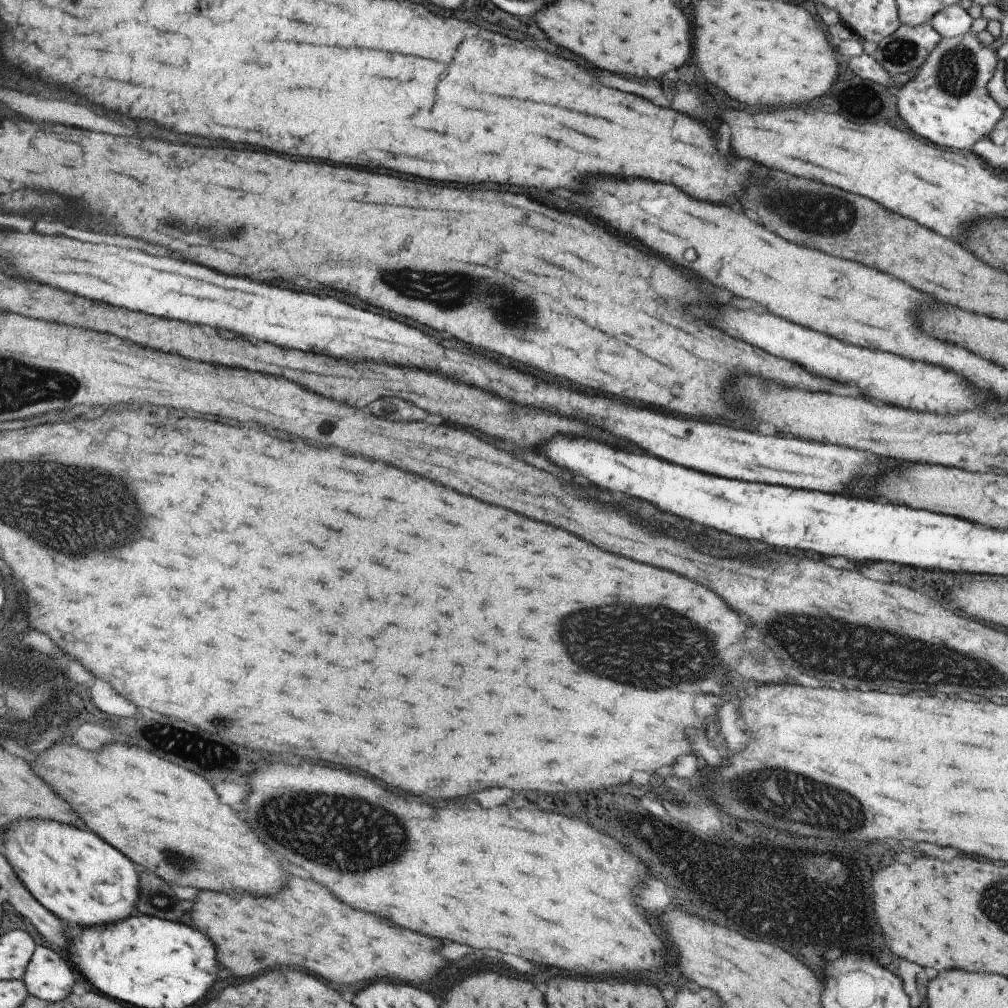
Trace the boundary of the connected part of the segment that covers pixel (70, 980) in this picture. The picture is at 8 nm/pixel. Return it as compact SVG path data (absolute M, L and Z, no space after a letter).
M38 946L23 982L30 995L45 1002L65 1002L71 993L84 987L69 958L47 946Z

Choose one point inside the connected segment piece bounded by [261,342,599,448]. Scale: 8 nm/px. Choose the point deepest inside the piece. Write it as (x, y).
(355, 383)

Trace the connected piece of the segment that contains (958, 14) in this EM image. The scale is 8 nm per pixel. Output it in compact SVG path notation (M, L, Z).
M951 5L946 9L939 10L937 14L933 14L928 24L939 36L949 38L971 33L972 22L973 19L963 8Z

